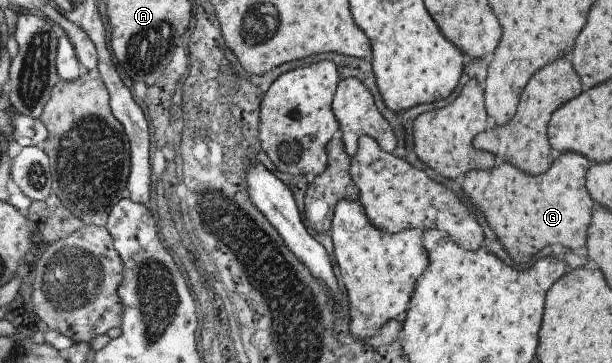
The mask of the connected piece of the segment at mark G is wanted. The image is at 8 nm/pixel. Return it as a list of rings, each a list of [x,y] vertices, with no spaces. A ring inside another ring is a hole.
[[[559,154],[551,168],[541,176],[527,176],[509,164],[501,164],[489,172],[467,171],[461,188],[464,197],[471,202],[481,216],[489,220],[489,228],[497,234],[497,240],[513,262],[527,264],[535,252],[549,244],[561,244],[565,248],[584,248],[586,230],[592,215],[593,203],[585,192],[585,170],[589,162],[579,154]],[[529,212],[529,214],[515,214]],[[521,216],[521,220],[517,220]],[[521,222],[519,226],[515,226]]]

